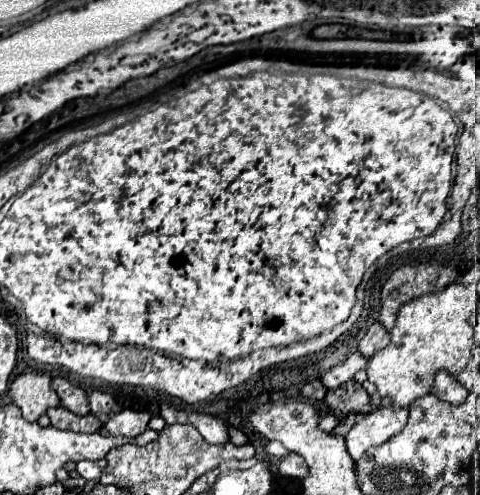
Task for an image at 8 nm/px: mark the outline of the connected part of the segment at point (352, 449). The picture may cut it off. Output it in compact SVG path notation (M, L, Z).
M379 406L369 414L361 416L345 436L347 452L353 460L359 460L365 450L387 442L401 428L405 428L409 418L409 408L399 406Z

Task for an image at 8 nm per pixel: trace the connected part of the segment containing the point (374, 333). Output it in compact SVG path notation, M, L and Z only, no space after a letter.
M373 322L367 330L367 334L363 336L363 340L359 342L359 352L367 358L371 358L377 350L385 348L389 344L389 332L379 324L379 322Z

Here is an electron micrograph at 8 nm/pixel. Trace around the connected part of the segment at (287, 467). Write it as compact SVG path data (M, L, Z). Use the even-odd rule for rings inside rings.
M287 454L285 458L281 458L279 462L279 474L287 476L287 478L303 478L307 470L305 460L299 454Z

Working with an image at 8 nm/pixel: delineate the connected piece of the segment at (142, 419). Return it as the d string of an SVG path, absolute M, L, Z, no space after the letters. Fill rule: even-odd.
M121 410L121 412L113 412L109 416L109 422L105 424L105 428L109 430L109 434L123 434L127 438L135 438L141 432L145 432L149 418L151 418L149 412Z

